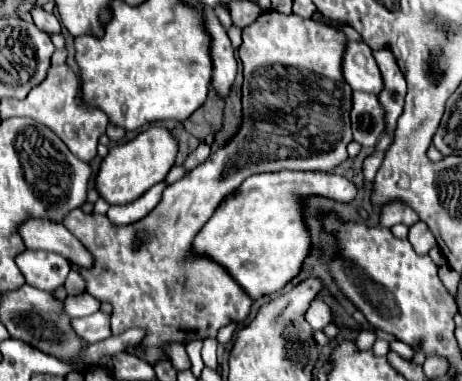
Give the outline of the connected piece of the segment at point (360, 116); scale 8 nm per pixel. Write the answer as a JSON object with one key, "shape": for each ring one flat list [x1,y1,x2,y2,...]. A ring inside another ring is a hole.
{"shape":[[353,91,351,129,353,129,353,139,363,147,373,147,379,141,385,123,377,95,365,91]]}

